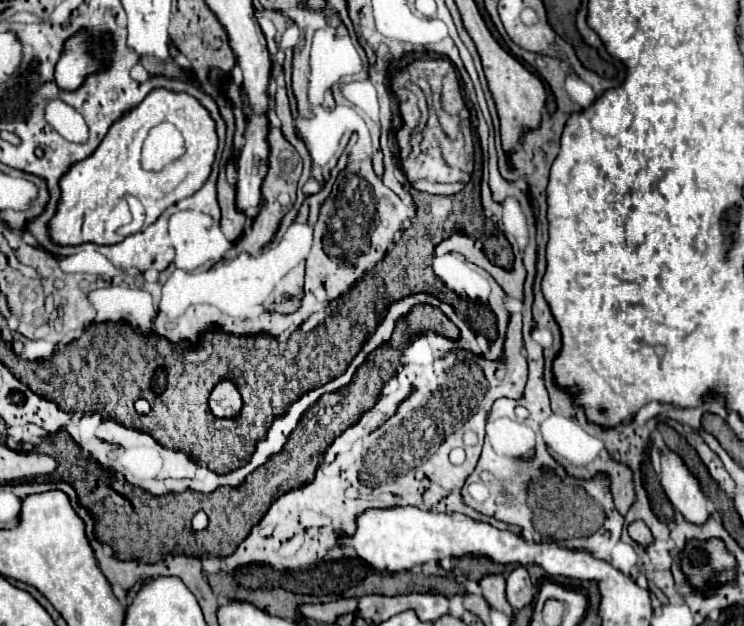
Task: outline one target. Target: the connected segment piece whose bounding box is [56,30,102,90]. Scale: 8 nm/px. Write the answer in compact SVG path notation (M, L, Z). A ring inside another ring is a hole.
M84 30L66 42L62 58L56 64L56 84L62 90L76 90L86 74L96 72L102 66L92 58L86 46L88 46L88 34Z

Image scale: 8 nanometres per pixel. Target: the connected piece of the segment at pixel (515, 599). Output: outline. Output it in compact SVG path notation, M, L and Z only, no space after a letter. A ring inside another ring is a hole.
M524 566L514 568L506 578L506 600L514 610L528 606L534 598L534 584Z

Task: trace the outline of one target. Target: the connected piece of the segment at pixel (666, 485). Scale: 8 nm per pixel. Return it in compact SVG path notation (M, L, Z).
M662 454L662 488L672 506L692 524L702 524L710 518L706 496L700 490L698 480L690 474L678 454Z

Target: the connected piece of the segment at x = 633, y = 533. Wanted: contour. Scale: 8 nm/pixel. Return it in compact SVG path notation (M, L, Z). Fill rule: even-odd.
M636 520L636 522L628 524L628 534L630 534L630 538L632 538L636 544L640 544L640 546L644 546L644 544L648 546L650 540L652 540L650 528L648 528L642 520Z

